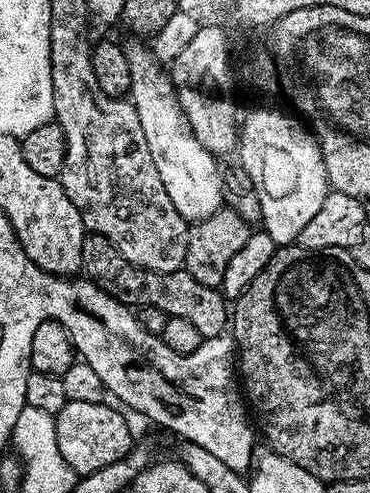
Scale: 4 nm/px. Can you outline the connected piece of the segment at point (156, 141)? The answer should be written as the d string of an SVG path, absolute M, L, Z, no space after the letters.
M133 41L124 48L125 56L128 61L129 86L127 88L133 107L139 114L139 123L143 127L143 135L147 140L151 157L155 161L159 175L163 180L163 187L167 190L167 195L171 199L172 205L178 210L179 215L189 224L198 223L199 220L206 220L213 213L220 211L224 206L223 197L223 171L218 167L216 156L202 145L194 135L194 131L187 121L186 115L181 109L176 93L176 84L172 76L164 69L164 66L156 60L152 50L141 41Z

